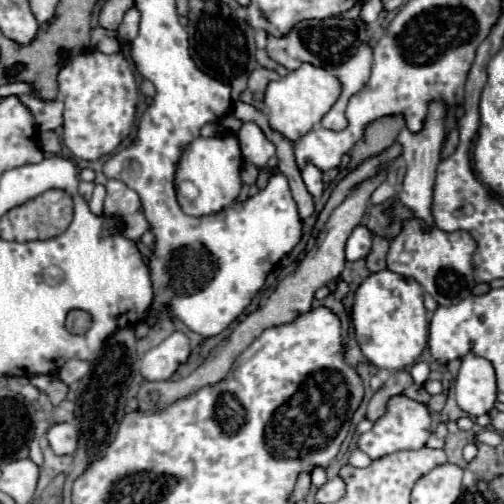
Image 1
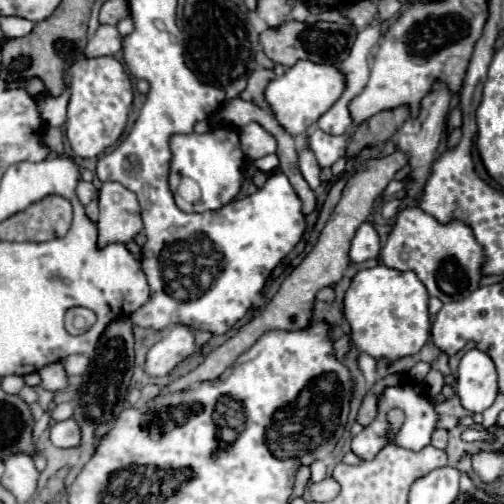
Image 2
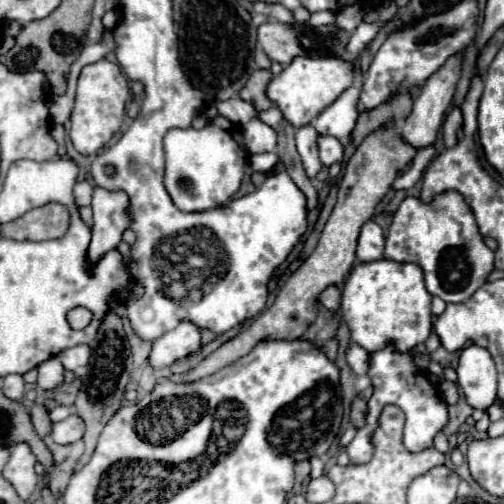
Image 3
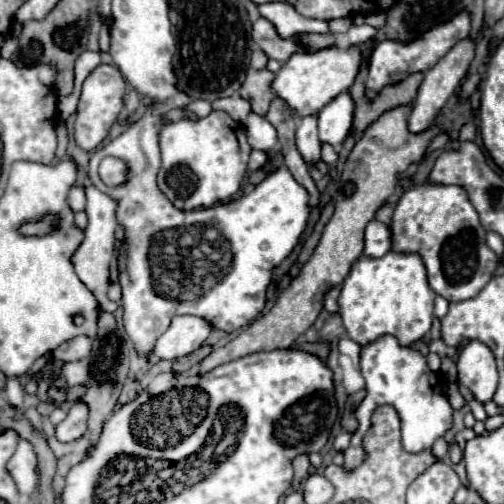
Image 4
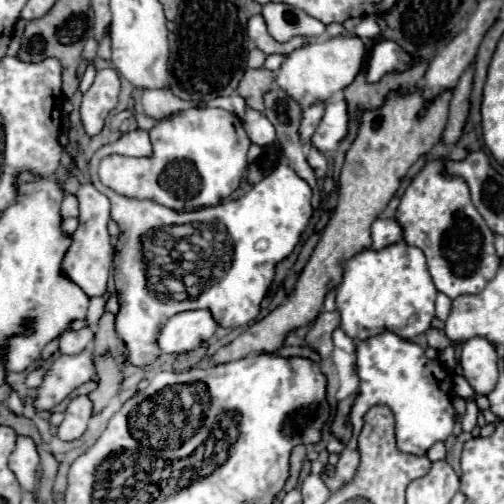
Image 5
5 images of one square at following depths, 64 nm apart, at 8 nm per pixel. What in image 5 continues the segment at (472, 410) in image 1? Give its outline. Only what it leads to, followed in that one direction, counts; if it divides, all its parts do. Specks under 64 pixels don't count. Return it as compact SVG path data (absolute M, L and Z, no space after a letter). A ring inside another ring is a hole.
M472 338L464 342L460 356L462 376L478 396L488 396L498 382L496 350L486 338Z

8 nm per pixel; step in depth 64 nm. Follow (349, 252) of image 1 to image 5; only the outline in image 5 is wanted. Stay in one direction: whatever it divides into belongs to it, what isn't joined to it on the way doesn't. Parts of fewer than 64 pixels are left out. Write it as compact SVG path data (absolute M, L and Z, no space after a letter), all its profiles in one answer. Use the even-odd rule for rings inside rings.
M376 220L372 222L372 228L370 228L370 234L372 234L372 246L370 250L382 250L390 244L396 244L400 242L400 224L396 220Z

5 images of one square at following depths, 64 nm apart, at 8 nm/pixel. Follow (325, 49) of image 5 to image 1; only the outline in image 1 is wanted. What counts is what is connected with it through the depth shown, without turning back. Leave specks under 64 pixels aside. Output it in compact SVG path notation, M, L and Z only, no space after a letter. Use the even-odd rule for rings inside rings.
M302 64L298 70L290 72L282 80L268 84L264 102L268 108L270 128L282 134L286 140L296 142L302 136L306 136L316 124L320 124L322 116L336 102L336 96L340 96L340 82L332 72L316 68L312 64Z

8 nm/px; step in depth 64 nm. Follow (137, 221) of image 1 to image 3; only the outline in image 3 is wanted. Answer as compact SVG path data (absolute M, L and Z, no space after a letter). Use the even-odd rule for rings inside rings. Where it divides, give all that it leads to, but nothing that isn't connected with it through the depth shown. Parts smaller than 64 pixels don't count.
M94 188L92 210L94 224L88 256L92 262L96 262L100 256L104 256L104 252L116 248L122 242L124 230L130 228L130 198L122 190Z

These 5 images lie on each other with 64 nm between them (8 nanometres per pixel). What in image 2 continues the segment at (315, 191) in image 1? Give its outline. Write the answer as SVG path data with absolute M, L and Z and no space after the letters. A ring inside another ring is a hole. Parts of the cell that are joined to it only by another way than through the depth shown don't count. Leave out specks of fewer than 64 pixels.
M306 148L300 152L300 172L312 190L320 186L320 166L316 164L316 158L312 156L312 152Z

